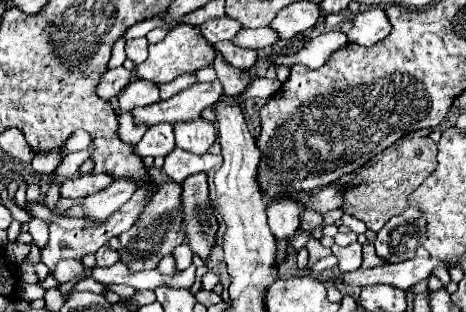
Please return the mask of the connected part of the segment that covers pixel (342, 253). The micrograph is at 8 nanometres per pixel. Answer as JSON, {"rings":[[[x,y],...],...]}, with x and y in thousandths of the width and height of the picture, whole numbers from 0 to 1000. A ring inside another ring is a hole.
{"rings":[[[768,776],[734,795],[725,782],[712,788],[712,814],[725,827],[725,859],[734,872],[755,872],[768,865],[777,846],[777,788]]]}

